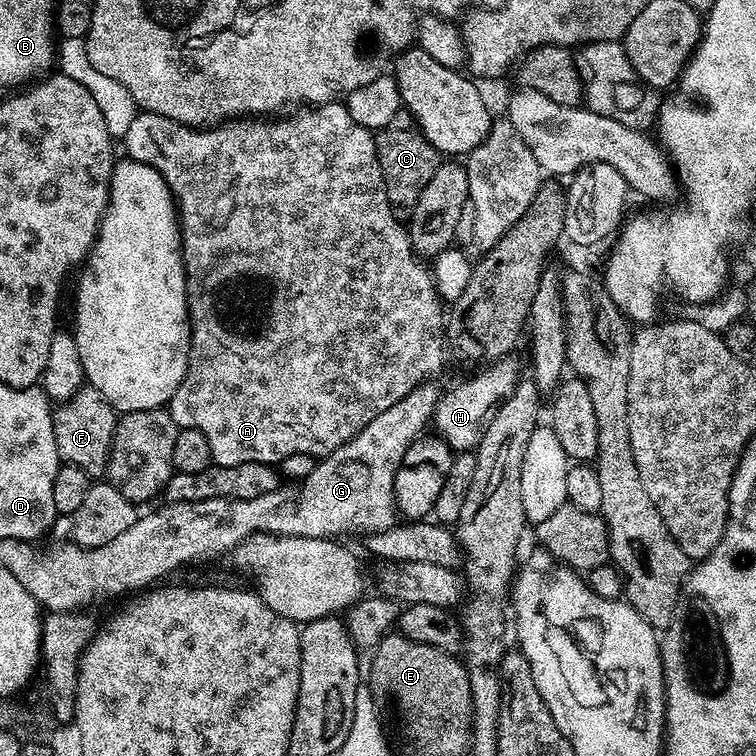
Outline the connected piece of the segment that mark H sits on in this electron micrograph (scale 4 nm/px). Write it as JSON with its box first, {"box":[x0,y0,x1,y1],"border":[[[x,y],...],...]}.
{"box":[431,355,522,453],"border":[[[510,355],[495,360],[494,363],[481,367],[477,376],[454,385],[448,393],[445,391],[439,397],[431,423],[434,425],[435,435],[442,437],[453,453],[472,452],[482,442],[482,434],[486,434],[490,418],[498,414],[498,406],[502,406],[502,402],[510,398],[522,378],[520,364],[516,359],[515,355]]]}

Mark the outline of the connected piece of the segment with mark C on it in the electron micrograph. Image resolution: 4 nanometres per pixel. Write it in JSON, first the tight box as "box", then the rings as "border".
{"box":[375,110,438,210],"border":[[[401,110],[397,116],[389,122],[385,128],[375,133],[376,157],[382,170],[384,179],[384,193],[393,209],[411,210],[418,202],[418,194],[426,190],[426,182],[434,178],[434,170],[438,163],[438,153],[420,129],[416,126],[411,114],[407,110]]]}

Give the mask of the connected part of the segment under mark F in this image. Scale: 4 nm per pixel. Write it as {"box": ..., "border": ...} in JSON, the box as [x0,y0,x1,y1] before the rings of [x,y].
{"box":[54,386,117,477],"border":[[[91,386],[79,388],[54,412],[54,442],[58,446],[61,461],[78,466],[89,477],[103,477],[108,466],[108,452],[112,448],[112,439],[116,433],[117,419],[116,409],[108,405],[106,398],[102,398],[98,390]]]}

